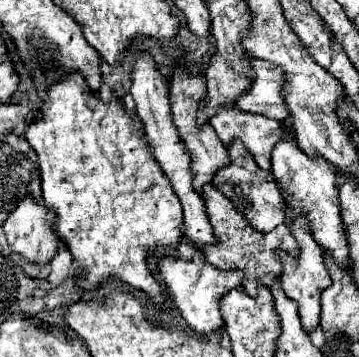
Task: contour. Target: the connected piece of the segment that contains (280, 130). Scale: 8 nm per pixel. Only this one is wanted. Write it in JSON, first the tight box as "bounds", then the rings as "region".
{"bounds":[211,108,291,170],"region":[[[221,108],[211,118],[211,126],[225,146],[233,144],[235,138],[243,140],[263,170],[271,170],[271,150],[291,130],[289,120],[279,122],[267,116],[253,116],[239,108]]]}

